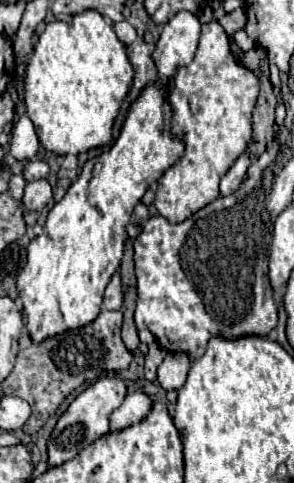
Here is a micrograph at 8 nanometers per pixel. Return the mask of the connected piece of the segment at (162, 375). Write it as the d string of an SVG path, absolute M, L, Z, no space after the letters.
M175 352L175 354L167 354L165 360L161 362L159 370L157 370L157 376L159 376L159 384L165 388L165 390L177 390L185 384L187 380L187 372L189 372L189 358L187 354L183 352Z

